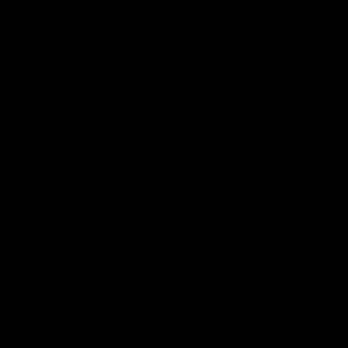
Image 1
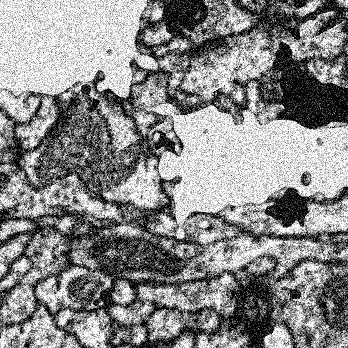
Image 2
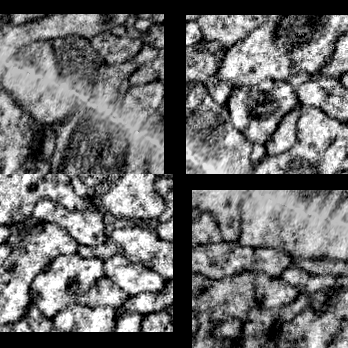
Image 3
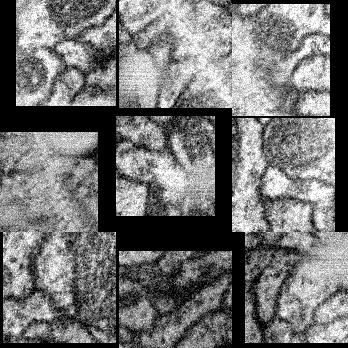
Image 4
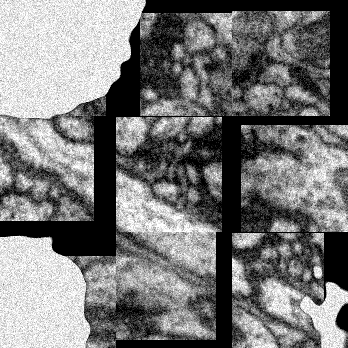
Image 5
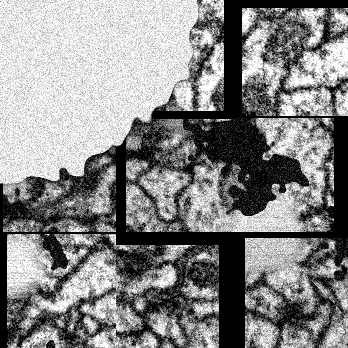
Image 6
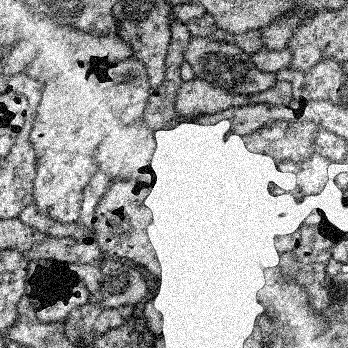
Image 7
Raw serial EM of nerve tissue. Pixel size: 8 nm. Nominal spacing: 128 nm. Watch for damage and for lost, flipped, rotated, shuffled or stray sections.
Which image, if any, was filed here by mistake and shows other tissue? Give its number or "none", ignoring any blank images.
5

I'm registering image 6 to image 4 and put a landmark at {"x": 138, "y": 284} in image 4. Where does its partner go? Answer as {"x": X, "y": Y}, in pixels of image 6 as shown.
{"x": 189, "y": 258}

